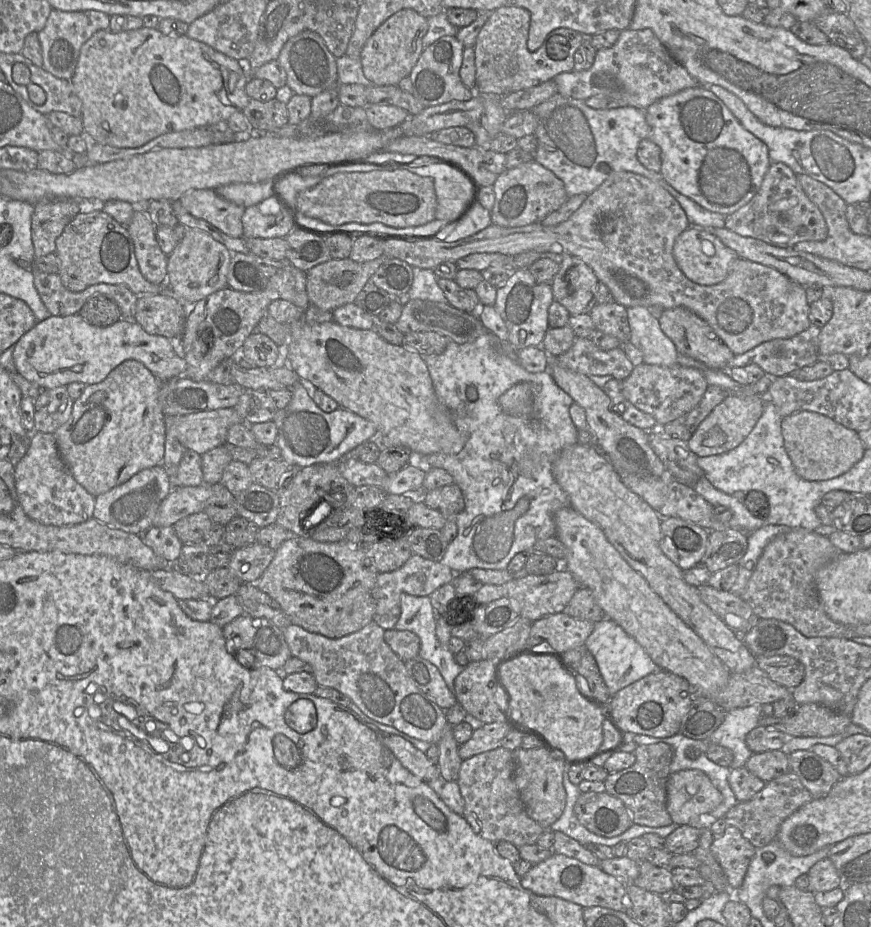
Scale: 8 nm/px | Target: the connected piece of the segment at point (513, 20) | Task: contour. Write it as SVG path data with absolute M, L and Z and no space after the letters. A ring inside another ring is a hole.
M514 4L499 7L489 15L473 47L476 93L502 96L553 80L556 75L575 69L574 53L583 40L582 33L569 28L557 28L548 34L536 51L530 51L527 47L529 27L530 13Z

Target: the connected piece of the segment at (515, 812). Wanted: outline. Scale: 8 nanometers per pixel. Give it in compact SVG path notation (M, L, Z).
M499 747L463 760L457 783L465 801L463 817L473 831L490 842L504 840L518 848L536 844L545 829L527 815L514 781L514 770L513 752Z

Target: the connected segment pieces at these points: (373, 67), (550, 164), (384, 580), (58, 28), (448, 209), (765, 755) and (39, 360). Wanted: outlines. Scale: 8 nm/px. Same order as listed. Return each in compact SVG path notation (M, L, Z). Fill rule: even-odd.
M402 9L391 15L375 30L361 50L359 58L364 76L377 86L397 85L401 79L409 76L411 70L417 63L424 50L422 40L427 31L427 18L423 17L413 9Z
M555 95L535 106L532 111L538 119L535 129L537 149L534 161L552 171L562 180L568 197L597 189L613 172L629 171L658 182L680 204L690 226L725 227L725 215L709 211L668 185L660 172L644 167L637 158L641 140L650 137L650 126L645 109L624 106L611 109L593 109L585 100Z
M413 554L399 569L377 575L373 589L375 600L373 620L384 630L394 629L401 615L400 596L402 593L414 596L430 596L439 587L452 583L455 575L456 573L442 562L433 562Z
M52 9L45 27L38 32L43 56L42 68L57 78L70 80L83 44L97 31L107 30L110 16L97 10L61 11Z
M391 161L390 165L395 169L432 178L437 197L435 217L439 220L454 222L476 203L474 186L453 167L438 163L408 165L396 161Z
M783 749L753 753L744 767L767 783L790 771L789 755Z
M79 314L51 315L37 321L13 347L17 372L41 389L67 386L72 382L97 384L126 360L141 362L161 383L185 376L187 368L175 341L147 333L133 319L121 319L110 326L99 327L88 323Z

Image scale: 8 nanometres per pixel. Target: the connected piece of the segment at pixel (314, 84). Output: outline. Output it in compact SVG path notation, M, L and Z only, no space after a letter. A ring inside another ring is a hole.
M304 30L282 47L278 61L286 72L286 85L298 95L314 97L338 84L336 59L319 34Z

